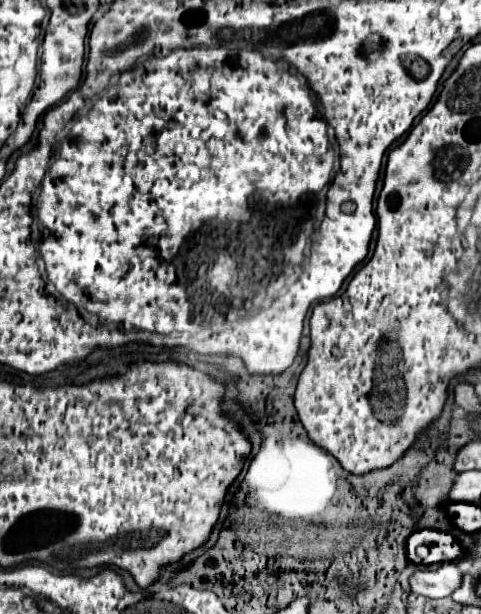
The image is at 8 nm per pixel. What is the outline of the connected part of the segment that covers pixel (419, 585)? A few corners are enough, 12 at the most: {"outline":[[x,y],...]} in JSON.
{"outline":[[455,564],[413,572],[413,594],[445,598],[459,586]]}

